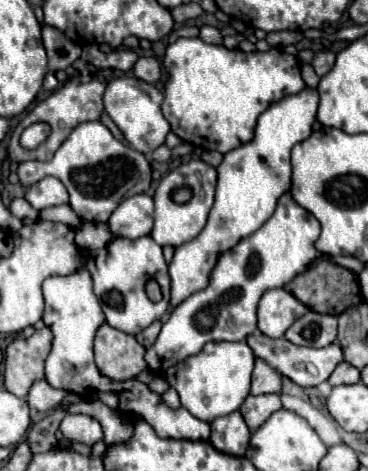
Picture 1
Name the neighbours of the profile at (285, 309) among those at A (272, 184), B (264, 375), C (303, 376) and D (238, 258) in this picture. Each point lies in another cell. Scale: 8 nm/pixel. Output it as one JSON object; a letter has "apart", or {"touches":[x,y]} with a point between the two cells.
{"A":"apart","B":"apart","C":{"touches":[268,335]},"D":{"touches":[259,300]}}

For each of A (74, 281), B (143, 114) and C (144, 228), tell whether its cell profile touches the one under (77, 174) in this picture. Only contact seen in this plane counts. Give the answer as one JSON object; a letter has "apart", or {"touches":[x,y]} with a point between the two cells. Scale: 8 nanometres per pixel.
{"A":"apart","B":{"touches":[136,149]},"C":{"touches":[122,201]}}

